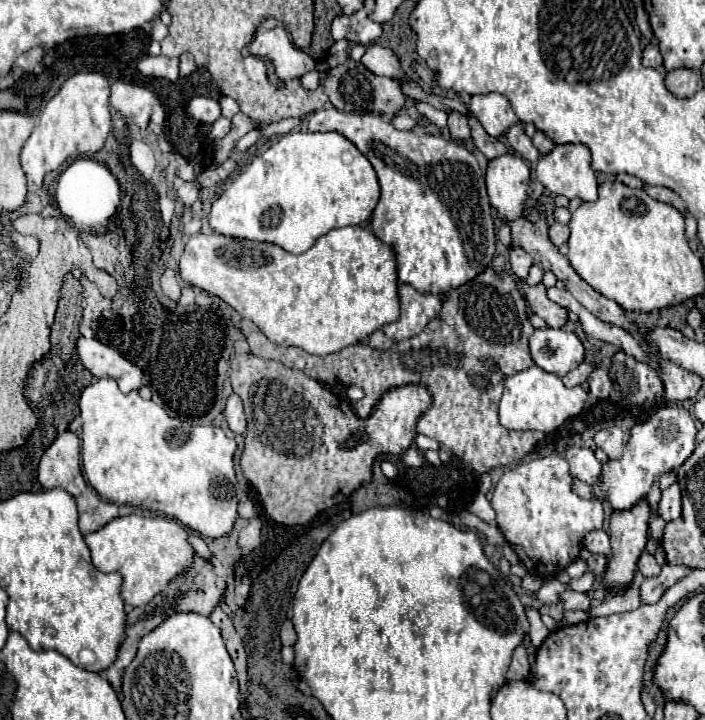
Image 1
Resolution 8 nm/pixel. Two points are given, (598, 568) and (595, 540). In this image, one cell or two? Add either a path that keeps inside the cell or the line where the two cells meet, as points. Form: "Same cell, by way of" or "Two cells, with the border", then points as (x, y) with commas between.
Two cells, with the border (584, 546), (589, 551), (592, 551), (594, 554), (606, 556)

